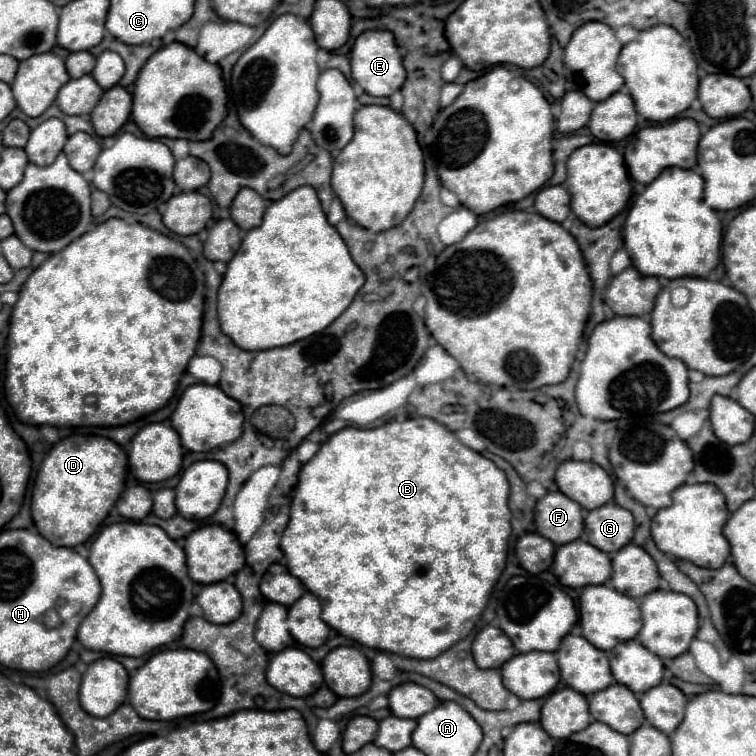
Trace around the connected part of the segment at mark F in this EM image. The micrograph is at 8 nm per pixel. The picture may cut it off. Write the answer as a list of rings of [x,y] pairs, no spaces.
[[[547,492],[537,500],[535,526],[555,546],[573,542],[583,532],[583,508],[561,492]]]

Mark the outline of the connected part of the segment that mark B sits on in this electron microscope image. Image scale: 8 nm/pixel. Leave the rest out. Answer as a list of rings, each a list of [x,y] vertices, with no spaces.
[[[409,418],[403,422],[389,422],[371,430],[351,426],[343,428],[337,434],[329,436],[329,440],[321,444],[319,452],[303,464],[299,482],[290,496],[290,518],[281,540],[283,563],[295,578],[301,580],[303,586],[307,586],[321,602],[329,604],[329,608],[323,608],[321,614],[325,624],[363,646],[409,658],[437,658],[441,652],[449,650],[455,642],[463,640],[475,628],[475,622],[483,614],[489,594],[499,580],[507,560],[507,544],[511,536],[511,510],[507,506],[509,480],[507,474],[497,468],[493,460],[461,444],[449,428],[435,422],[433,418]]]

